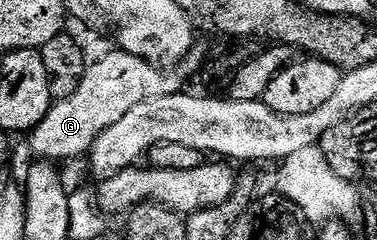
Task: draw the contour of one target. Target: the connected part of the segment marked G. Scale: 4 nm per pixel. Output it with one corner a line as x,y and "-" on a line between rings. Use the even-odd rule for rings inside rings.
201,44
192,45
190,51
175,68
160,68
149,64
147,61
131,56
128,52
114,50
108,56
103,56
99,64
92,63
89,71
81,78
81,86
69,98
56,100
52,103
49,114
29,134
31,148
36,152
36,157
46,158
51,162
59,160
75,160
79,155
90,153
91,144
113,122
121,122
125,114
133,106
148,101
149,98
167,97
178,95
185,79
197,73
207,62
206,47
-
115,68
123,68
115,77

